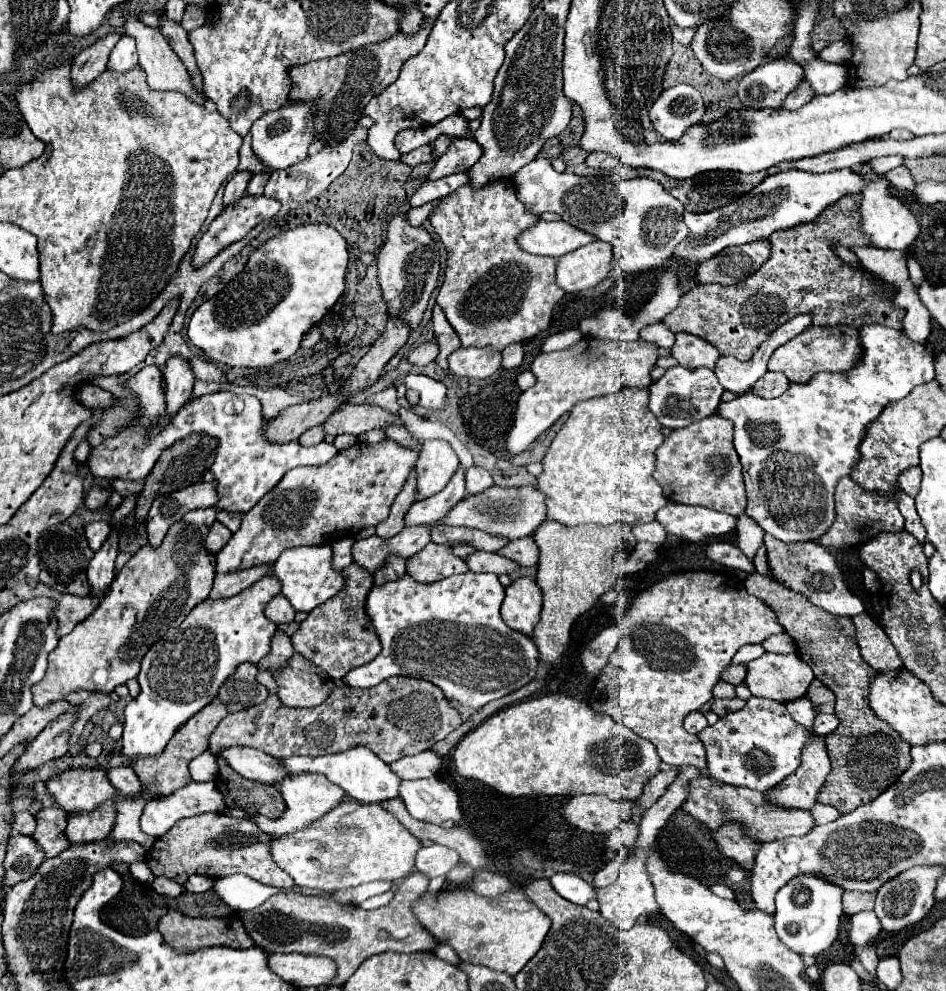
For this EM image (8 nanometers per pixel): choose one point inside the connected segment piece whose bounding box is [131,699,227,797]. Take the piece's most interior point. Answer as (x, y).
(164, 774)

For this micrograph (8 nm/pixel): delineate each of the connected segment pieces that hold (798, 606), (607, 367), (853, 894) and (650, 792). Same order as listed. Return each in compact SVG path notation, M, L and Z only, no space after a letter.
M759 573L747 575L745 589L775 609L779 623L795 639L799 657L837 697L835 715L841 723L831 735L825 737L831 771L817 793L817 801L835 807L839 813L849 813L865 803L871 803L907 769L911 747L899 737L899 733L895 733L895 729L891 729L885 721L879 721L867 705L867 681L875 675L875 671L859 655L851 619L831 617L831 613L811 605L803 595Z
M583 337L569 349L539 353L531 363L531 373L535 373L537 383L519 395L515 425L507 437L507 451L511 455L525 451L543 431L547 431L579 401L617 393L623 387L649 387L651 369L657 361L657 349L657 345L643 339L623 343L605 341L599 337Z
M845 891L843 893L843 911L847 915L855 915L859 911L871 911L875 905L877 893L857 893L857 891Z
M671 767L669 771L659 771L647 785L645 785L645 791L643 791L643 797L639 799L639 807L647 809L651 807L663 793L665 789L679 777L679 769L677 767Z

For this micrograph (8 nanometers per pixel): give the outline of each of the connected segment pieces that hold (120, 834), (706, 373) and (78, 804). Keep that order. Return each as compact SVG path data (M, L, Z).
M151 793L139 795L135 799L127 799L127 797L119 797L115 801L115 809L117 809L117 819L115 825L111 829L109 837L115 837L115 843L119 841L137 841L141 843L145 849L151 849L153 841L151 837L139 833L139 817L143 807L153 799Z
M675 365L667 369L665 375L659 381L655 381L649 389L651 389L649 409L655 413L659 423L669 429L681 429L699 419L709 417L713 411L717 411L717 405L721 403L721 393L725 391L719 385L713 369L707 367L689 369L683 365Z
M71 767L45 781L45 789L67 813L95 811L101 803L119 795L107 777L107 769L89 767Z

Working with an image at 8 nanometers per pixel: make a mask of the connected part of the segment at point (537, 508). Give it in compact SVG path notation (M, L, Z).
M493 485L477 495L463 497L453 509L449 509L445 519L447 525L471 527L513 541L531 535L545 521L545 499L547 497L537 489L537 485L523 485L523 487Z

